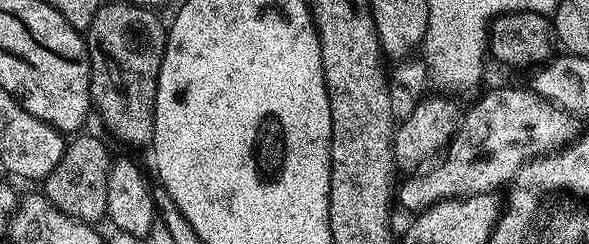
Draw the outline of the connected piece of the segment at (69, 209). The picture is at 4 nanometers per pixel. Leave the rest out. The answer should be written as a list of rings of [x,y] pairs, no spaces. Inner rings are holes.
[[[76,134],[67,141],[62,158],[54,170],[42,182],[44,197],[55,208],[62,210],[70,218],[83,220],[85,224],[95,225],[96,220],[104,220],[108,203],[106,202],[106,186],[108,185],[108,169],[110,155],[108,148],[96,136]]]

